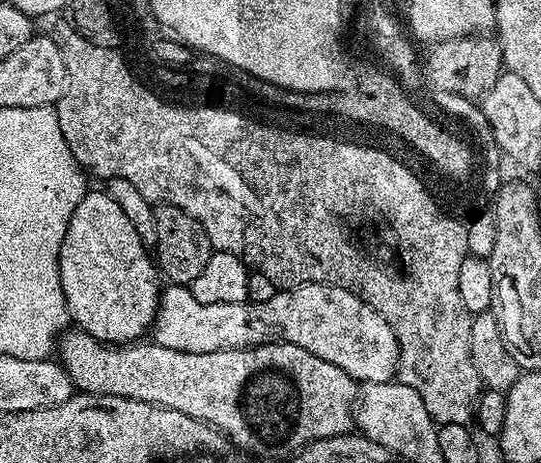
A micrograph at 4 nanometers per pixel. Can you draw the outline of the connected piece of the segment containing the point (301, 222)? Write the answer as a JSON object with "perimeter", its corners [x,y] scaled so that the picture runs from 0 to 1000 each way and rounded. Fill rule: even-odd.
{"perimeter":[[[152,86],[148,95],[152,95],[148,104],[126,112],[133,117],[129,130],[133,130],[135,186],[122,194],[115,214],[104,225],[104,235],[111,259],[111,285],[118,285],[118,302],[153,369],[168,378],[174,374],[177,382],[190,384],[190,389],[227,384],[237,389],[237,397],[251,397],[259,423],[266,423],[266,432],[274,432],[279,441],[323,445],[348,458],[348,467],[355,467],[377,490],[396,540],[442,551],[457,577],[495,596],[508,624],[538,626],[566,611],[599,611],[662,633],[684,661],[710,680],[728,706],[728,724],[736,730],[734,823],[745,825],[754,838],[769,838],[769,847],[776,847],[776,864],[784,864],[784,881],[791,881],[791,898],[799,898],[802,914],[810,920],[821,916],[858,920],[878,901],[884,860],[895,836],[880,803],[880,786],[872,786],[872,760],[869,758],[872,680],[858,665],[858,648],[850,648],[850,570],[858,570],[858,562],[867,551],[865,497],[860,477],[845,479],[843,473],[830,471],[819,447],[795,436],[787,419],[780,415],[776,397],[750,367],[743,367],[721,341],[699,328],[669,324],[669,320],[654,320],[640,311],[621,311],[606,302],[582,302],[580,294],[562,294],[556,281],[543,285],[514,276],[510,268],[475,263],[451,251],[438,235],[421,238],[418,229],[410,229],[401,242],[314,233],[305,225],[303,212],[292,212],[281,197],[268,190],[257,192],[242,175],[226,134],[211,117],[205,114],[203,127],[198,127],[189,108],[176,104],[166,108],[163,99],[155,104],[159,91]]]}

